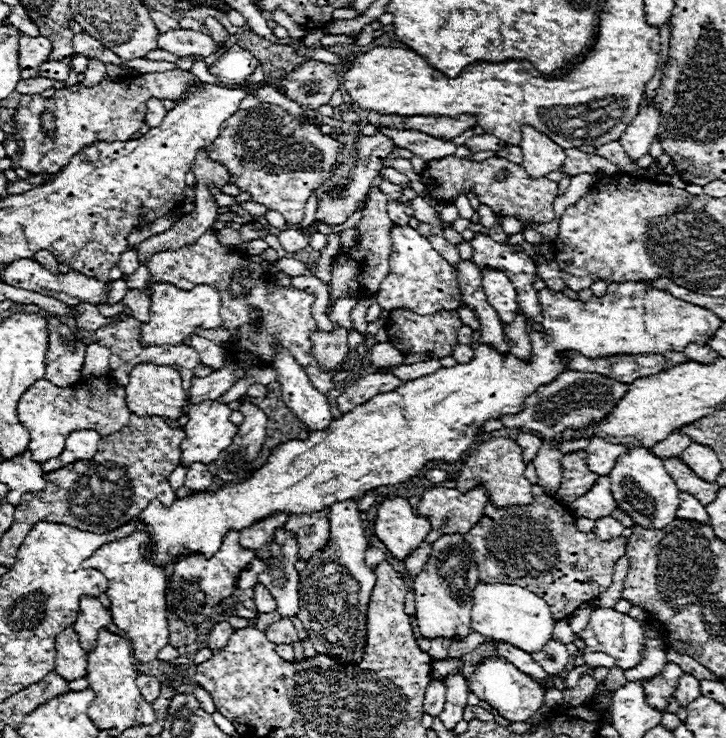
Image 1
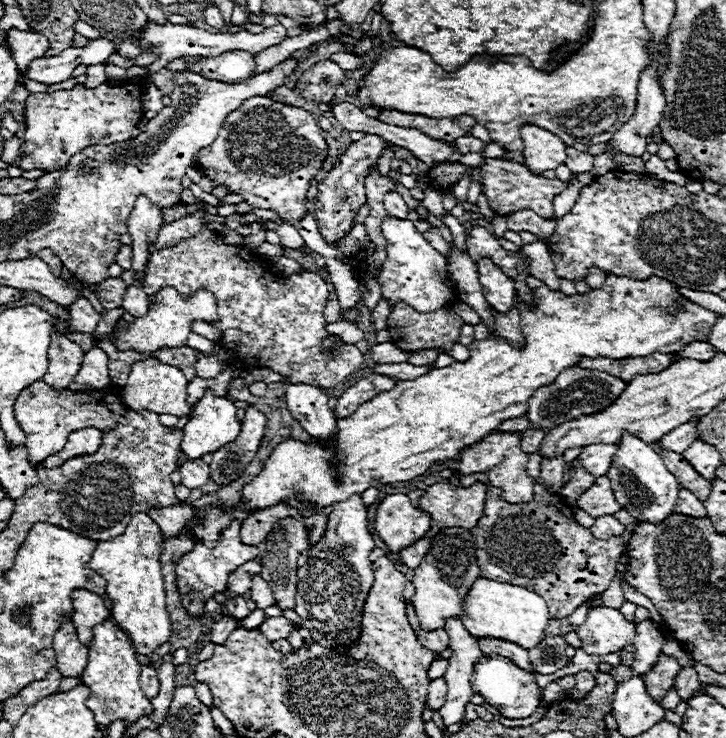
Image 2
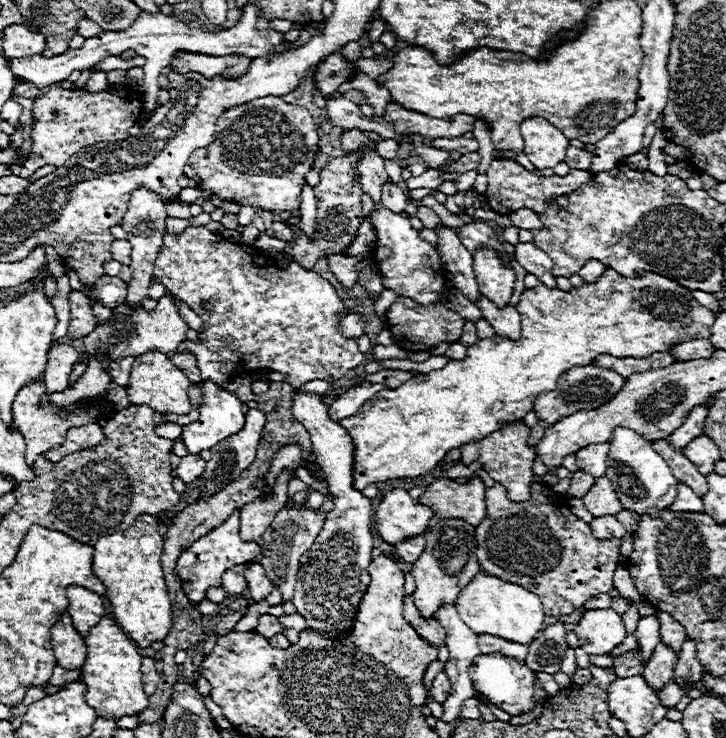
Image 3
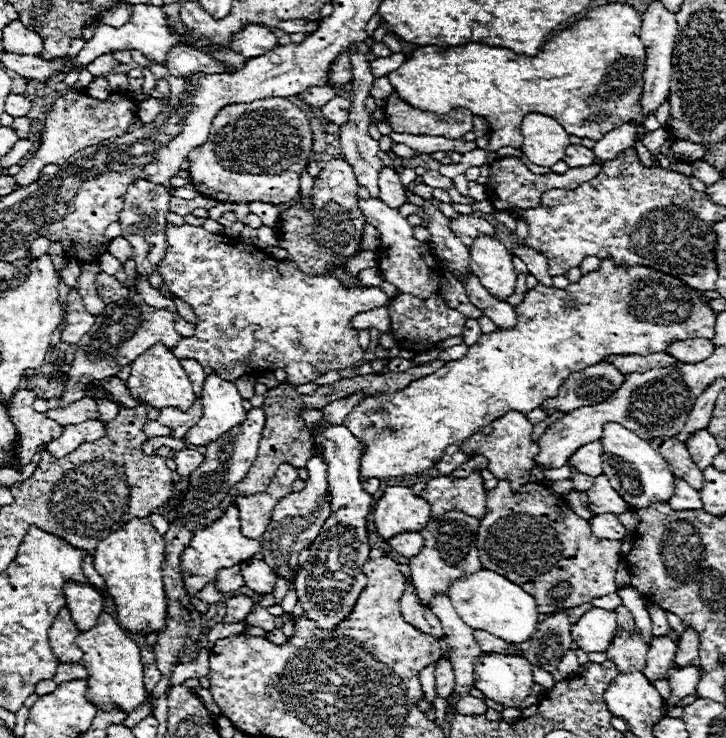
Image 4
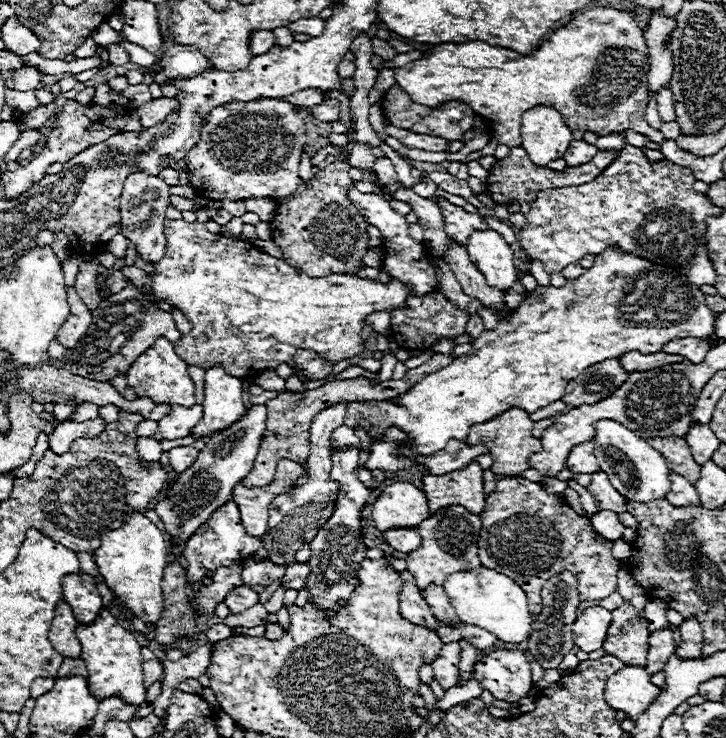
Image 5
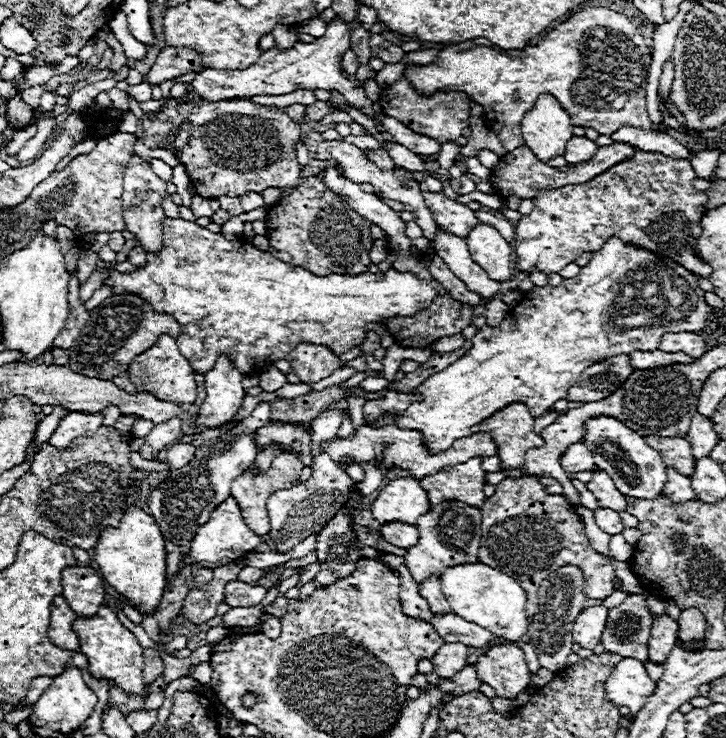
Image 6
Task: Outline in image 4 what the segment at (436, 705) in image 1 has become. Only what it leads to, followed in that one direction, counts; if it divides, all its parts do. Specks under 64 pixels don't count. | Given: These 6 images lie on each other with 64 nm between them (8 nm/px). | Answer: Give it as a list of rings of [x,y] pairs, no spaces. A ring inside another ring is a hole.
[[[440,658],[436,662],[436,694],[440,698],[448,698],[454,688],[454,674],[448,658]]]

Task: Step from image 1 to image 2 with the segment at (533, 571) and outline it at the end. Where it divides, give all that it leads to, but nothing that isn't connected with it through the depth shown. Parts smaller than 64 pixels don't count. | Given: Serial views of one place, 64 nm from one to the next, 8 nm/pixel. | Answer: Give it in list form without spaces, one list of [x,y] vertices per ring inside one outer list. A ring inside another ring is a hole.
[[[534,484],[534,500],[524,504],[510,504],[500,498],[498,488],[488,488],[486,506],[482,520],[470,530],[476,548],[476,560],[480,566],[480,576],[488,580],[506,580],[506,584],[522,584],[542,596],[550,608],[550,616],[566,618],[570,616],[580,604],[592,600],[594,596],[602,594],[616,574],[618,558],[624,554],[626,544],[622,536],[612,536],[610,540],[598,540],[588,528],[582,528],[574,520],[572,508],[550,494],[542,484]]]

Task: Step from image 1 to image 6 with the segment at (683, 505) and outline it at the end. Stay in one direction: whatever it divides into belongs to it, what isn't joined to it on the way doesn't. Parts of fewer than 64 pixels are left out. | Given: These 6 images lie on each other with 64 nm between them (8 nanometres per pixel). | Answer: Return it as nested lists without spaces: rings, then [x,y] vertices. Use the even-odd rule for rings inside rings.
[[[668,468],[668,482],[666,482],[666,488],[664,488],[664,496],[668,496],[674,502],[696,500],[696,494],[690,486],[690,478],[682,476],[674,468]]]

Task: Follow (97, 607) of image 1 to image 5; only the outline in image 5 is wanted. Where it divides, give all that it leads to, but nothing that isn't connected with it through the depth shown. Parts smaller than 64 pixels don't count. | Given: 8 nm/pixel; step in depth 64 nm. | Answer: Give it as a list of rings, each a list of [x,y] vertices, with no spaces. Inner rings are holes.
[[[88,574],[66,576],[62,580],[64,602],[70,606],[78,624],[92,624],[102,610],[102,596]]]

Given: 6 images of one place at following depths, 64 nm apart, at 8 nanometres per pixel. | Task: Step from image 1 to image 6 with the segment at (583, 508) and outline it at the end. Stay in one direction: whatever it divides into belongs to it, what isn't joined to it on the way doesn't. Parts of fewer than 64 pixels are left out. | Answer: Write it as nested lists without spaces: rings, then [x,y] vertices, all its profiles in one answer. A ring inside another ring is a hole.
[[[596,470],[586,488],[596,496],[600,508],[614,508],[616,512],[626,510],[626,498],[616,490],[612,478],[606,472]]]

